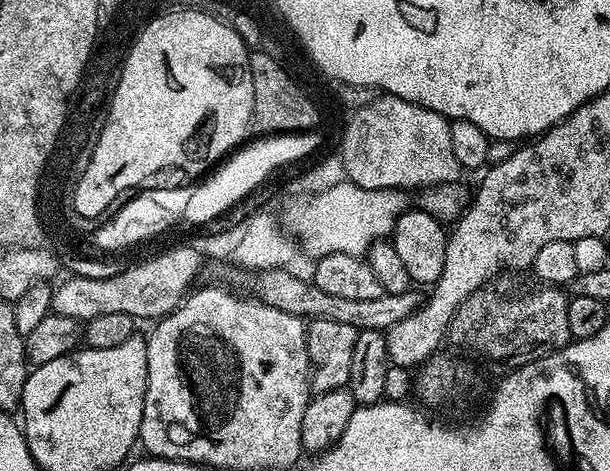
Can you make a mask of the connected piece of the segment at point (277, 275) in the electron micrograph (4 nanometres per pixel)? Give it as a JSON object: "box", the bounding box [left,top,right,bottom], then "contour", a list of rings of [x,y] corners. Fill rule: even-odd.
{"box":[255,267,422,332],"contour":[[[283,267],[261,270],[255,277],[255,294],[263,299],[265,303],[274,305],[286,313],[294,313],[301,317],[312,319],[330,319],[342,321],[342,325],[355,327],[357,332],[362,331],[387,331],[388,328],[398,325],[406,317],[413,315],[422,306],[422,295],[420,299],[419,290],[409,289],[397,295],[379,295],[369,297],[367,301],[353,301],[346,297],[334,297],[331,293],[322,293],[322,289],[312,286],[307,278],[299,279],[291,275],[291,270]]]}

